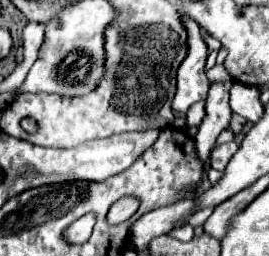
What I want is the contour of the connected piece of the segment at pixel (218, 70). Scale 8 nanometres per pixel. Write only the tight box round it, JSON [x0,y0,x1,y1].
[206,65,233,83]

